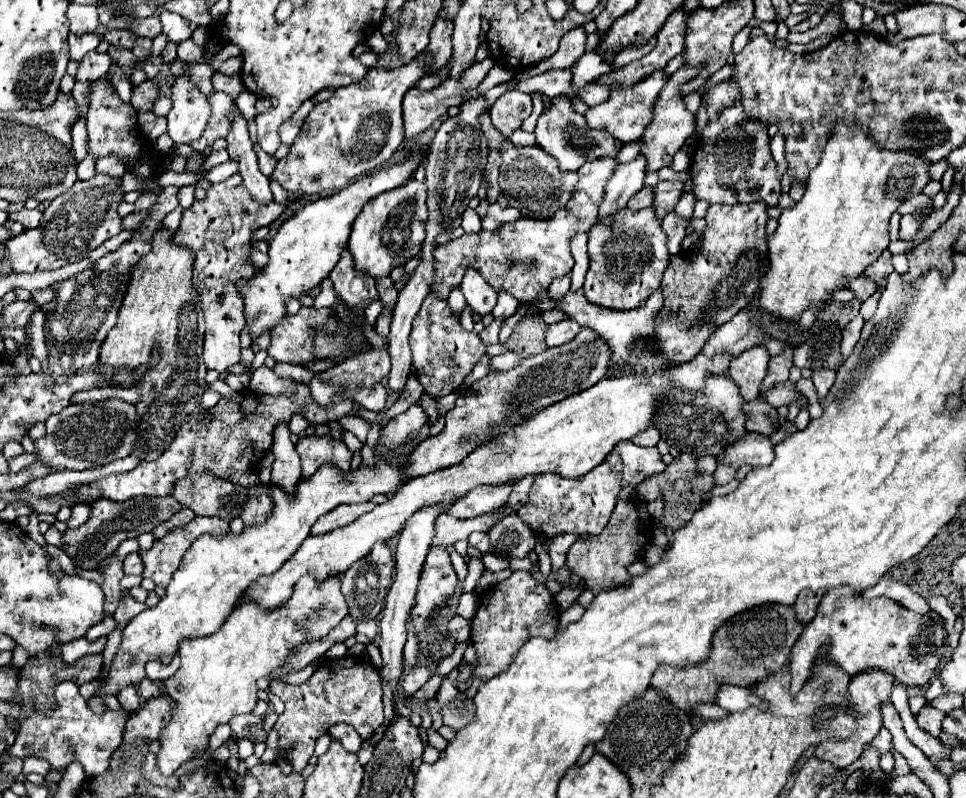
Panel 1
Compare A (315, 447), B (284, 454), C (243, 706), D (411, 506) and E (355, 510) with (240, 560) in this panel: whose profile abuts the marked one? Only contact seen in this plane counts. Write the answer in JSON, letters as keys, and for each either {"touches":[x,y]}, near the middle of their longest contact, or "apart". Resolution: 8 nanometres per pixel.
{"A":{"touches":[325,464]},"B":{"touches":[285,490]},"C":{"touches":[209,634]},"D":{"touches":[275,570]},"E":{"touches":[333,508]}}

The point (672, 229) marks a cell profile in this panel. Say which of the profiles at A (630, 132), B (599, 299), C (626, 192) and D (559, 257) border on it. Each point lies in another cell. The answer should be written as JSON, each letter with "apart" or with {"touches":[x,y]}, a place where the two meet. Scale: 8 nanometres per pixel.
{"A":"apart","B":{"touches":[666,239]},"C":"apart","D":"apart"}

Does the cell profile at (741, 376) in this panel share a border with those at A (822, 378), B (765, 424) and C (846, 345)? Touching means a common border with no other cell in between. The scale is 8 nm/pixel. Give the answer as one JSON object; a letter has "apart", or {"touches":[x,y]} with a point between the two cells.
{"A":"apart","B":{"touches":[752,399]},"C":"apart"}

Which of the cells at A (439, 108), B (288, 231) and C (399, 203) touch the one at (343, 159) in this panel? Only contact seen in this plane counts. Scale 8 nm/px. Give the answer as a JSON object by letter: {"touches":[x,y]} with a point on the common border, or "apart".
{"A":{"touches":[401,110]},"B":{"touches":[355,179]},"C":"apart"}

